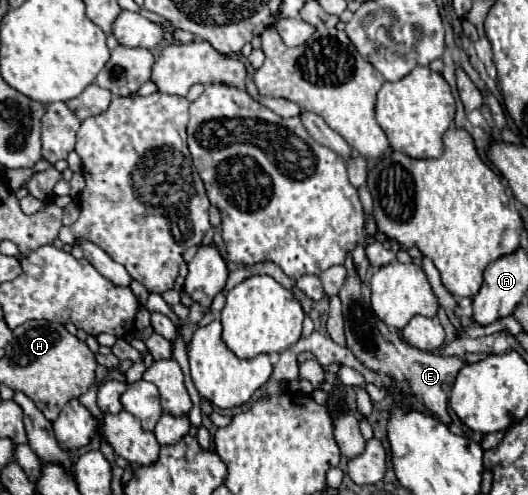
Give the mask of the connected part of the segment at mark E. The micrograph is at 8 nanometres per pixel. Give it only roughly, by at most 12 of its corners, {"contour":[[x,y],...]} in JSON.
{"contour":[[349,271],[347,347],[371,371],[407,381],[451,425],[459,357],[413,349],[375,317],[369,287]]}

